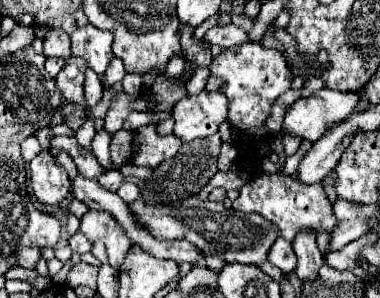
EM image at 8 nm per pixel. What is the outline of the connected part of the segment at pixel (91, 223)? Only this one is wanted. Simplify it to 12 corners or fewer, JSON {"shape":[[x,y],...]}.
{"shape":[[88,209],[80,231],[106,245],[108,263],[120,267],[132,247],[108,211]]}

